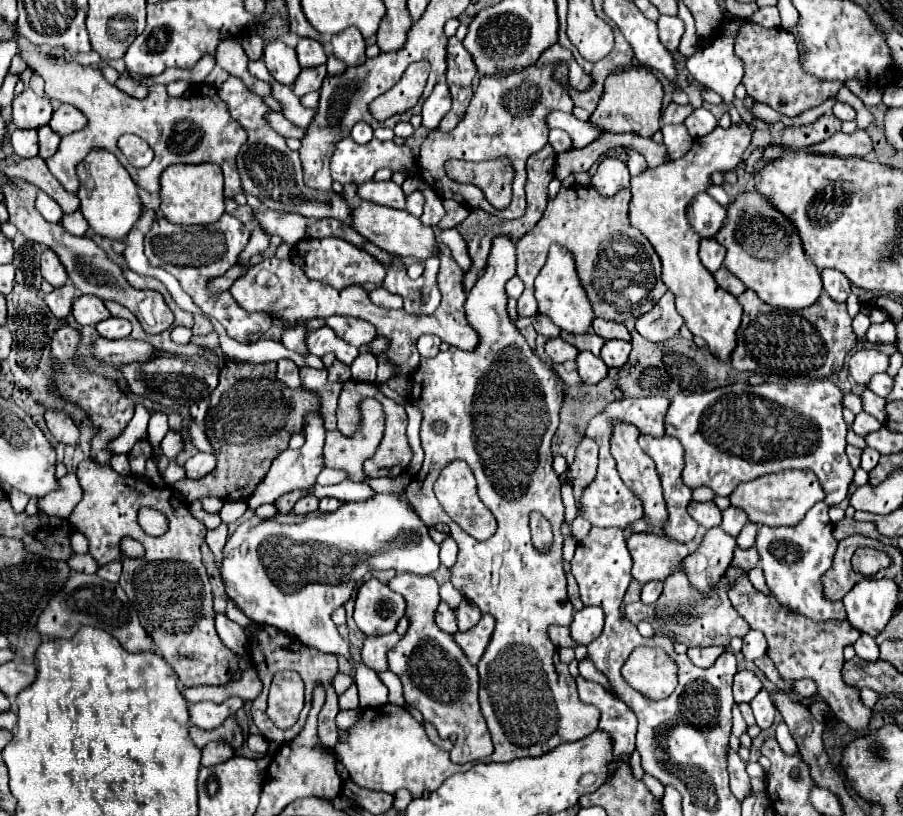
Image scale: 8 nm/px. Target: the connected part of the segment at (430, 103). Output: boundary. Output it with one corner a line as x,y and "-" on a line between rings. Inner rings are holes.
436,83
434,91
422,105
422,127
430,129
430,131
436,129
438,123
442,121
442,117
448,113
448,107
450,107
448,87
446,87
446,83

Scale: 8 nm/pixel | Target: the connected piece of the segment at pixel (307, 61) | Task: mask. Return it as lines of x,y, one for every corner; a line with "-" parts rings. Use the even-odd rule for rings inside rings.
302,37
296,45
296,53
298,53
298,61
300,67
316,67
316,65
324,65
326,63
326,51
320,45
320,41
316,39
306,39

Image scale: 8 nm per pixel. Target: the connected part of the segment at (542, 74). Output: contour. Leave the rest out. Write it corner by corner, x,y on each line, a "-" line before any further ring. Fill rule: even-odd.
552,45
546,49
546,57
540,57
536,65
526,67
520,73
510,73
510,75
488,75
478,79
478,87
474,89
474,97
466,109
464,119
448,131
448,133
438,133
432,131
426,141
420,147
420,173
424,181
442,195
442,199
454,199
462,203
464,207
482,207
484,211
500,217
500,219
518,219
524,215
524,165
526,159
540,151
546,141
548,141
548,127
544,125
546,113
554,109
562,111
572,111
574,103
568,95
568,89
554,79
556,63
566,63
568,65
568,87
584,91
590,85
590,77
582,71
582,67
576,63
570,51
566,51
560,45
-
508,157
512,167
514,167
514,183
512,183
512,203
506,209
496,209
492,207
486,199
480,187
472,183
458,183
450,179
444,171
444,163
450,159
460,159
460,161
490,161
490,159
502,159

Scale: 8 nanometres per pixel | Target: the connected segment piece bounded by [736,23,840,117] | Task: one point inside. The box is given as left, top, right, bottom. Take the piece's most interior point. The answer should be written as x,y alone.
773,75

